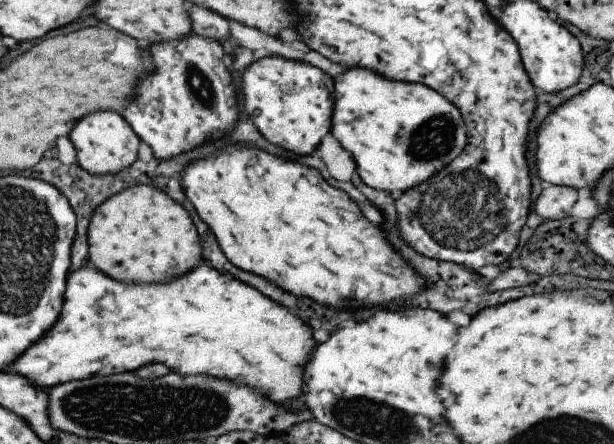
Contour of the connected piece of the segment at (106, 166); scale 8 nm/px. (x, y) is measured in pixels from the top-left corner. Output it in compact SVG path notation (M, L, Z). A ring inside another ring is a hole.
M96 111L88 117L82 117L74 123L72 131L68 133L68 139L74 146L76 163L80 169L84 169L90 175L112 175L120 169L130 167L136 161L136 151L139 139L123 117L112 111Z

